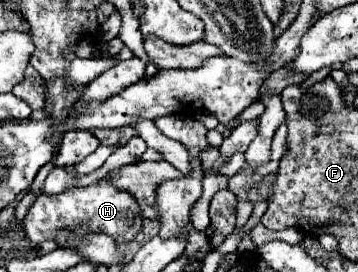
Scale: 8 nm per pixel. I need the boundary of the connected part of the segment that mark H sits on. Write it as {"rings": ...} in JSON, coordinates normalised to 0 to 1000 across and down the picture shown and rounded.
{"rings":[[[282,662],[249,691],[198,691],[154,721],[131,721],[131,713],[109,721],[75,787],[70,860],[92,897],[120,897],[131,882],[148,882],[148,868],[165,846],[226,838],[221,831],[226,816],[237,816],[232,846],[243,853],[254,846],[254,853],[304,860],[327,897],[355,897],[388,860],[399,831],[399,794],[383,735],[360,706],[332,699],[310,662]]]}

